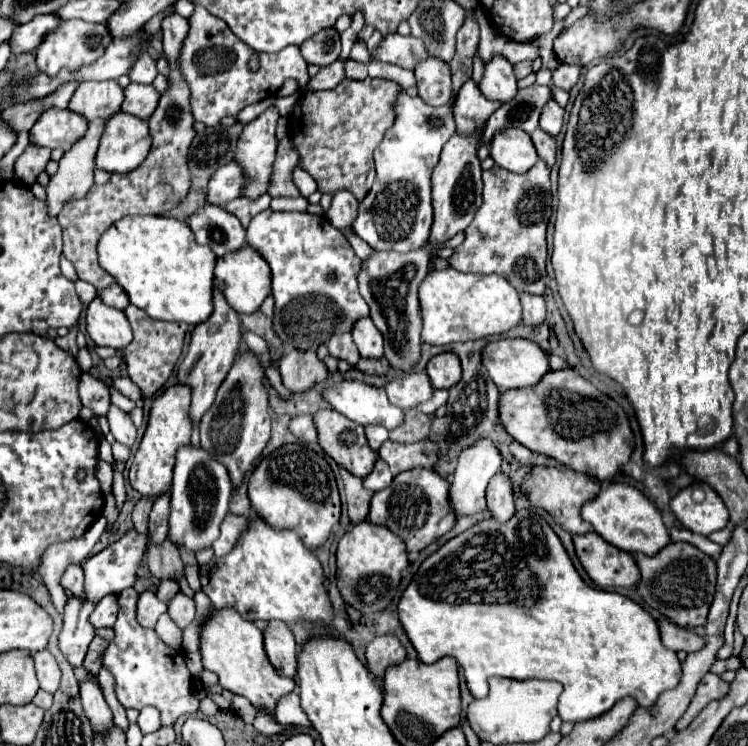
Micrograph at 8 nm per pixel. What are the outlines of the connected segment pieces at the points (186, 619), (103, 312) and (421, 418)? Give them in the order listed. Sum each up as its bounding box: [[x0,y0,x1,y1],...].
[[168,592,196,628],[86,298,132,348],[390,410,430,444]]

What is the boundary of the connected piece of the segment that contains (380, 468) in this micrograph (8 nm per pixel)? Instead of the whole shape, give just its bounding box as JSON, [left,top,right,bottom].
[364,460,394,492]

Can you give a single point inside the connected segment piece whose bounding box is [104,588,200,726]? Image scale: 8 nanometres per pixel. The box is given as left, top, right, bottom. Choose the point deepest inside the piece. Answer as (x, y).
(148, 673)

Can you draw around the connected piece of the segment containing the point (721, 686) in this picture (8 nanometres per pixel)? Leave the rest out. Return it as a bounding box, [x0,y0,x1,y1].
[676,672,730,730]

